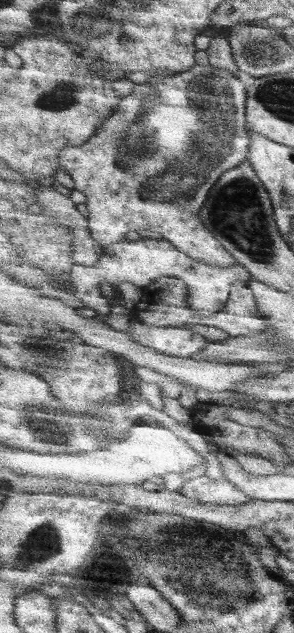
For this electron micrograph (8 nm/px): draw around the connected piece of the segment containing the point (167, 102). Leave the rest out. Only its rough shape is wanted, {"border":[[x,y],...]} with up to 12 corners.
{"border":[[197,65],[59,155],[108,247],[238,260],[201,208],[247,162],[248,87]]}

